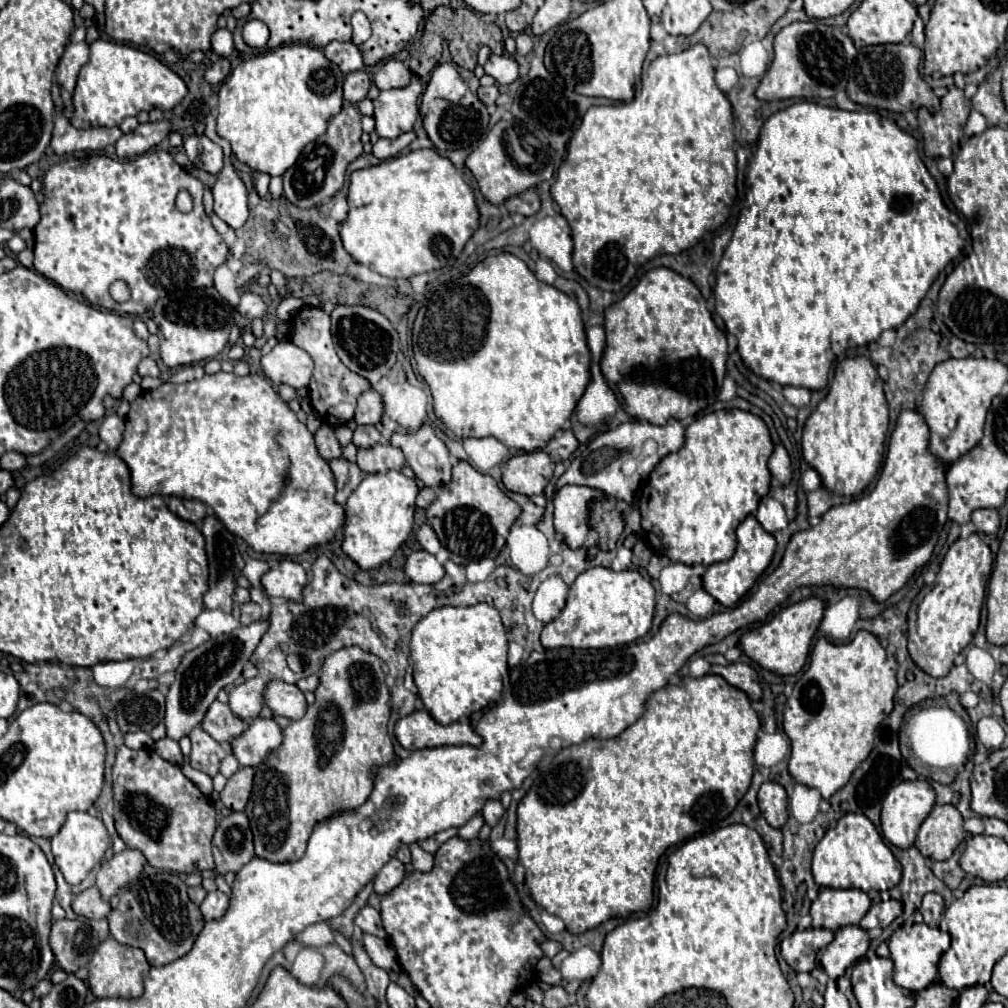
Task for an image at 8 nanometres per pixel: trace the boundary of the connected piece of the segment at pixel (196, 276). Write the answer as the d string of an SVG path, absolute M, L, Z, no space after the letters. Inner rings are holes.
M149 151L129 161L107 155L71 157L51 165L41 181L45 199L39 205L41 219L33 229L33 267L61 289L83 297L91 305L111 309L119 315L141 315L173 289L211 287L213 271L227 259L227 245L203 211L205 185L179 167L167 151ZM181 189L193 195L195 205L191 213L181 213L175 207L175 197ZM117 279L123 279L131 289L127 303L115 303L109 295L109 285Z

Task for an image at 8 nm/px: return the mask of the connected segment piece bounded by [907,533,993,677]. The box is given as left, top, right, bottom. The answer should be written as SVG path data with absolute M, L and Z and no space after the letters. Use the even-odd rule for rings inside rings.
M977 533L957 539L937 573L933 589L923 597L917 609L917 629L907 630L908 651L913 661L931 677L945 677L959 655L973 639L979 627L985 603L985 585L991 575L993 555Z

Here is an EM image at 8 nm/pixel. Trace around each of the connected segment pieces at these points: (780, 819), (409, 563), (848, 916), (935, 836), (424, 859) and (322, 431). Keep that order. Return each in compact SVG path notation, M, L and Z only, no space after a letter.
M767 781L761 785L759 793L759 809L763 813L763 817L767 819L767 823L775 829L781 829L783 823L787 821L787 793L779 783Z
M423 549L421 551L413 551L407 557L403 571L413 583L427 583L427 585L437 583L445 575L443 565L431 553L427 553Z
M821 889L811 905L813 927L837 931L845 925L857 925L869 907L871 899L861 889Z
M935 805L923 821L915 847L929 859L949 859L957 845L965 839L963 817L953 805Z
M411 843L409 849L411 849L411 857L413 857L413 867L417 871L429 871L433 867L433 855L431 853L423 851L417 843Z
M321 425L321 427L317 429L317 433L315 433L315 443L317 443L319 455L321 455L325 461L331 461L331 459L339 459L339 457L341 457L341 445L339 445L339 441L335 439L333 427Z

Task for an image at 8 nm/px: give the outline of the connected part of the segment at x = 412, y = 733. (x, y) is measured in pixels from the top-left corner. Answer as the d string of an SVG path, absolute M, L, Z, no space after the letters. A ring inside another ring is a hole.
M425 709L405 715L395 725L395 737L405 749L419 751L443 745L471 745L481 747L483 739L475 733L469 723L437 723Z

